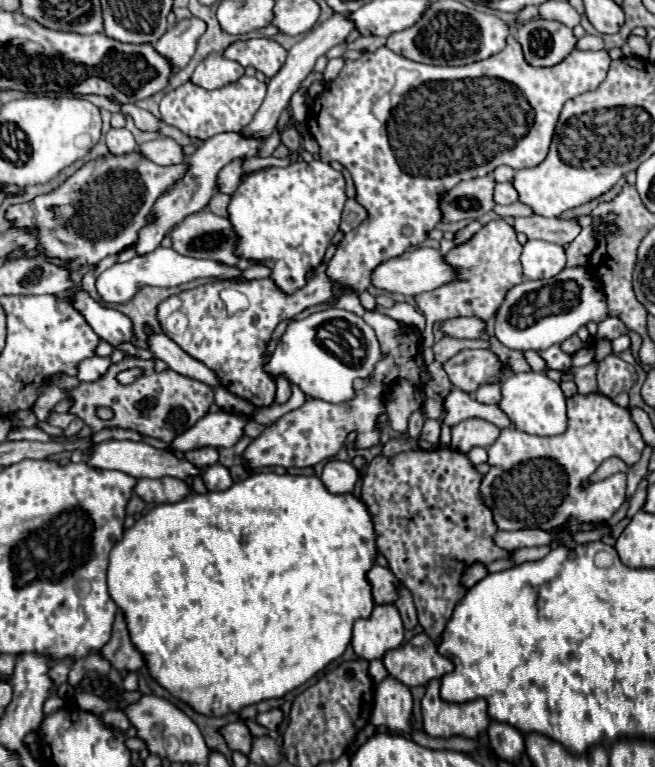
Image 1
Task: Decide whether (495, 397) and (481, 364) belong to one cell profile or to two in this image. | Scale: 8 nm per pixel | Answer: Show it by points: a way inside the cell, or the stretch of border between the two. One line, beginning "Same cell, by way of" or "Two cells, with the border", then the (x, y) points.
Two cells, with the border (474, 395), (474, 393), (477, 391), (477, 388), (479, 388), (480, 385), (500, 381)

